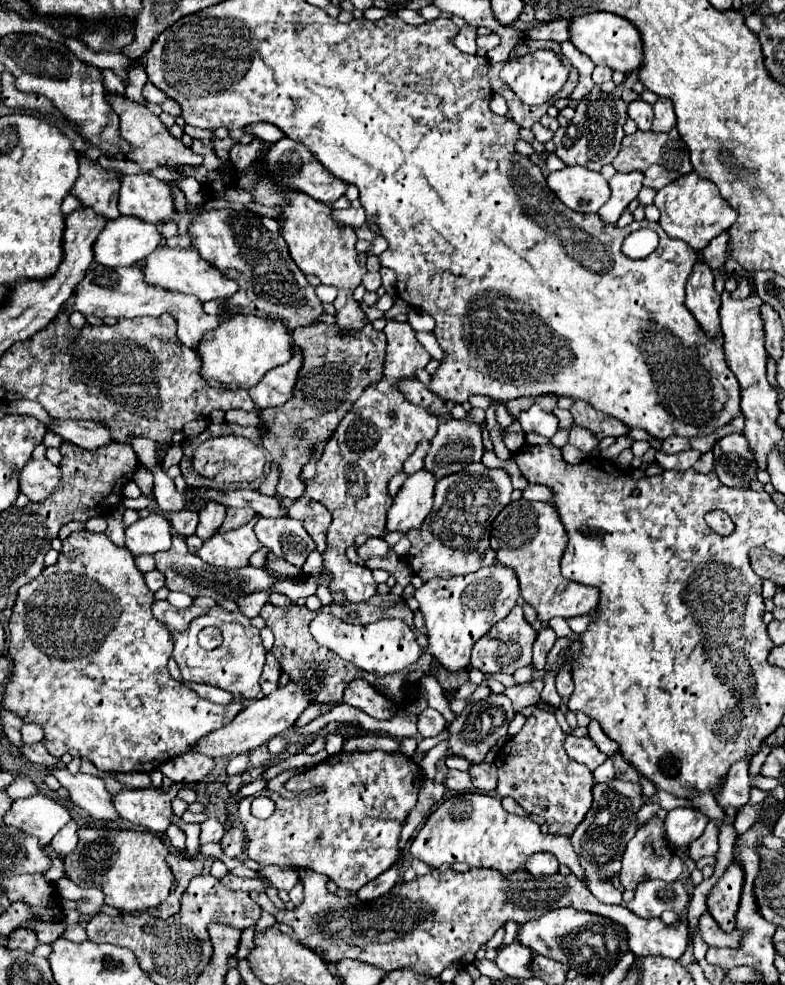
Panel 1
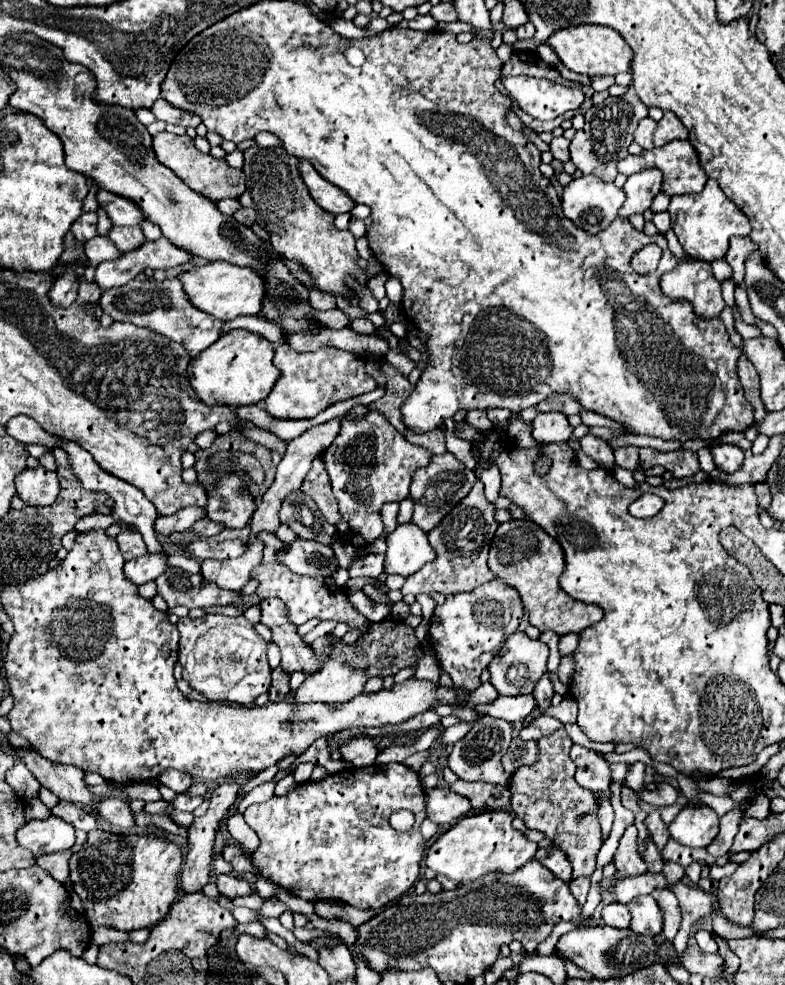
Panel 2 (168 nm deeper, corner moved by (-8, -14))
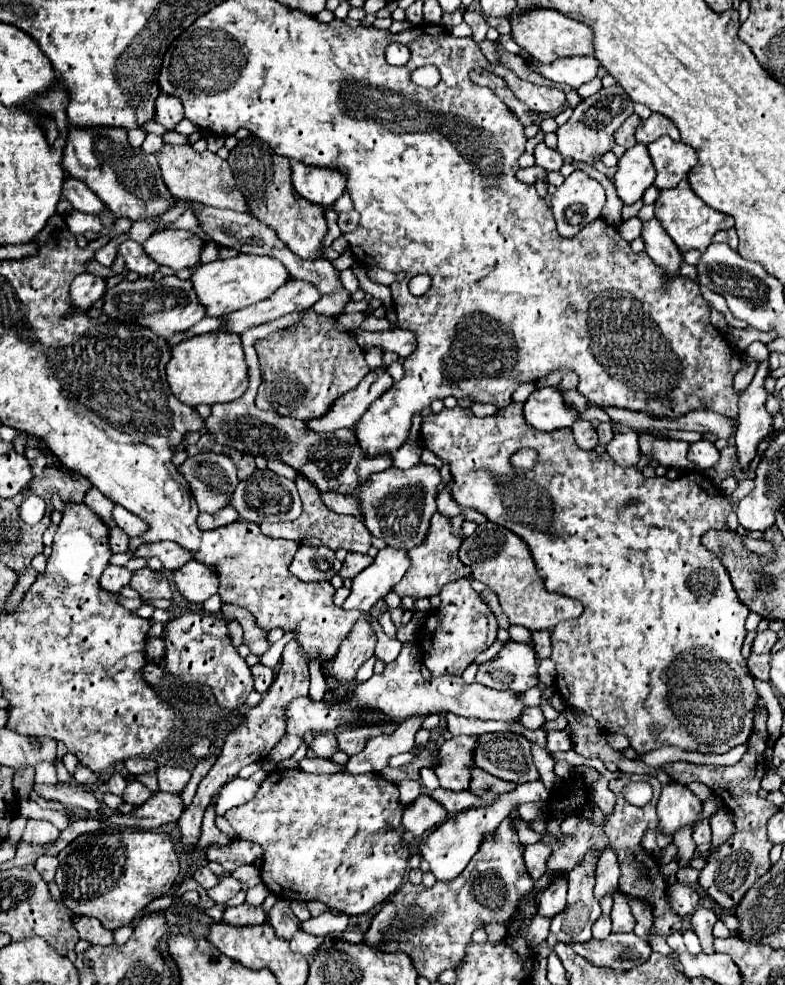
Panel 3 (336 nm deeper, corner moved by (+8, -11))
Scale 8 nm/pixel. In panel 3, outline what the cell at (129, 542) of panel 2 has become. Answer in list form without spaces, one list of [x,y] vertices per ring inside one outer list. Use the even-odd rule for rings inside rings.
[[[112,529],[110,531],[110,549],[114,553],[122,553],[128,547],[128,535],[122,529]]]

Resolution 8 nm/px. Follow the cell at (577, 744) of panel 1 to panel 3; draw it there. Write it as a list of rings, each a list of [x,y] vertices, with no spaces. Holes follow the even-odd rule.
[[[548,731],[548,751],[558,753],[558,751],[570,751],[572,741],[566,735],[566,731]]]

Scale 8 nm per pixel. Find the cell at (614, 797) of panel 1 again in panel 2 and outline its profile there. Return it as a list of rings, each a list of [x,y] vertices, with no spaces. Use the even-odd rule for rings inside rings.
[[[610,904],[602,910],[602,920],[606,926],[612,926],[612,928],[628,928],[630,912],[624,904]]]

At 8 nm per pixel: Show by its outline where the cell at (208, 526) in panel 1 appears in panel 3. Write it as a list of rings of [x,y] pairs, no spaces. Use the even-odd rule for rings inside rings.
[[[198,453],[182,463],[180,473],[188,481],[202,513],[218,513],[230,505],[238,479],[236,465],[228,455]]]

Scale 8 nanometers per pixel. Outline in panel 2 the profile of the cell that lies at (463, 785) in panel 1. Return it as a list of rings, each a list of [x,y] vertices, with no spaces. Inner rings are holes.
[[[448,788],[426,790],[426,798],[426,816],[438,826],[452,824],[454,820],[464,818],[468,812],[472,812],[470,802],[464,796],[450,792]]]

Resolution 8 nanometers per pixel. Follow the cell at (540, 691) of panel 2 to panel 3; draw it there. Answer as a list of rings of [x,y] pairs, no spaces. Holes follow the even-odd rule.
[[[526,707],[520,715],[520,721],[528,727],[528,729],[538,729],[544,723],[544,715],[540,711],[540,707]]]

